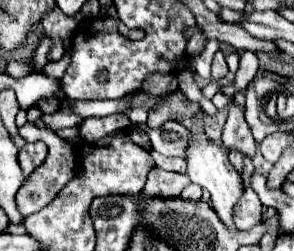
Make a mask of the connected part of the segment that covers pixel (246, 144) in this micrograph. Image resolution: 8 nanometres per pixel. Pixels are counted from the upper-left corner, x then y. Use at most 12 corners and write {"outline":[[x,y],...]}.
{"outline":[[235,99],[221,141],[227,149],[253,159],[257,153],[243,109]]}

